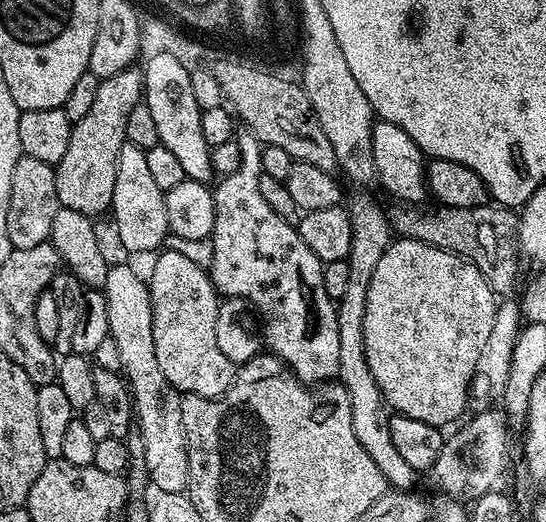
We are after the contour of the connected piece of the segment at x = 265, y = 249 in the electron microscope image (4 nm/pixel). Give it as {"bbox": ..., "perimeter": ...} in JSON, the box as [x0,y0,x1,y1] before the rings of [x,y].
{"bbox":[209,129,341,385],"perimeter":[[[243,129],[238,132],[237,142],[241,149],[241,165],[237,165],[237,173],[222,176],[219,184],[215,183],[213,187],[215,220],[209,240],[211,281],[220,296],[242,299],[258,312],[261,316],[261,339],[266,350],[276,355],[302,383],[318,385],[334,380],[339,374],[341,344],[337,338],[337,303],[329,297],[329,293],[325,293],[324,263],[313,253],[313,249],[309,249],[309,245],[305,245],[305,241],[301,241],[298,230],[277,217],[277,213],[269,209],[269,201],[261,197],[259,178],[264,175],[261,165],[263,147],[258,137]]]}

